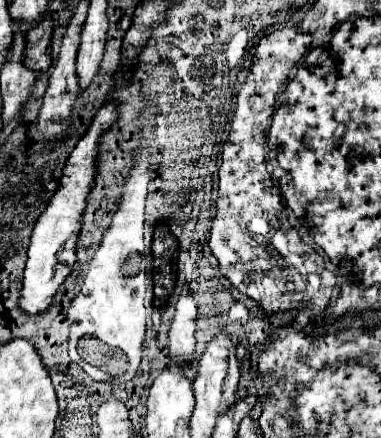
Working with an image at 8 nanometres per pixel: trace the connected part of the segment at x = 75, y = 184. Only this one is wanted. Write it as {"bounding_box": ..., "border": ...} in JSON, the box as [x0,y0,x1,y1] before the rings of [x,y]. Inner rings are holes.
{"bounding_box":[19,102,117,314],"border":[[[117,102],[105,104],[97,112],[97,116],[93,118],[93,124],[87,130],[87,134],[77,142],[77,146],[71,152],[67,166],[63,170],[59,190],[55,192],[47,210],[41,214],[41,218],[37,220],[35,228],[33,228],[31,242],[29,242],[29,260],[25,266],[23,290],[21,290],[21,302],[19,302],[19,306],[27,314],[39,314],[49,308],[57,288],[63,284],[63,280],[67,278],[67,274],[71,272],[71,268],[75,264],[75,244],[77,244],[77,234],[79,234],[79,218],[85,208],[85,196],[89,194],[91,184],[93,184],[93,174],[95,174],[93,162],[95,162],[95,156],[99,154],[99,136],[103,130],[107,130],[115,122],[115,118],[117,118],[115,104]]]}

